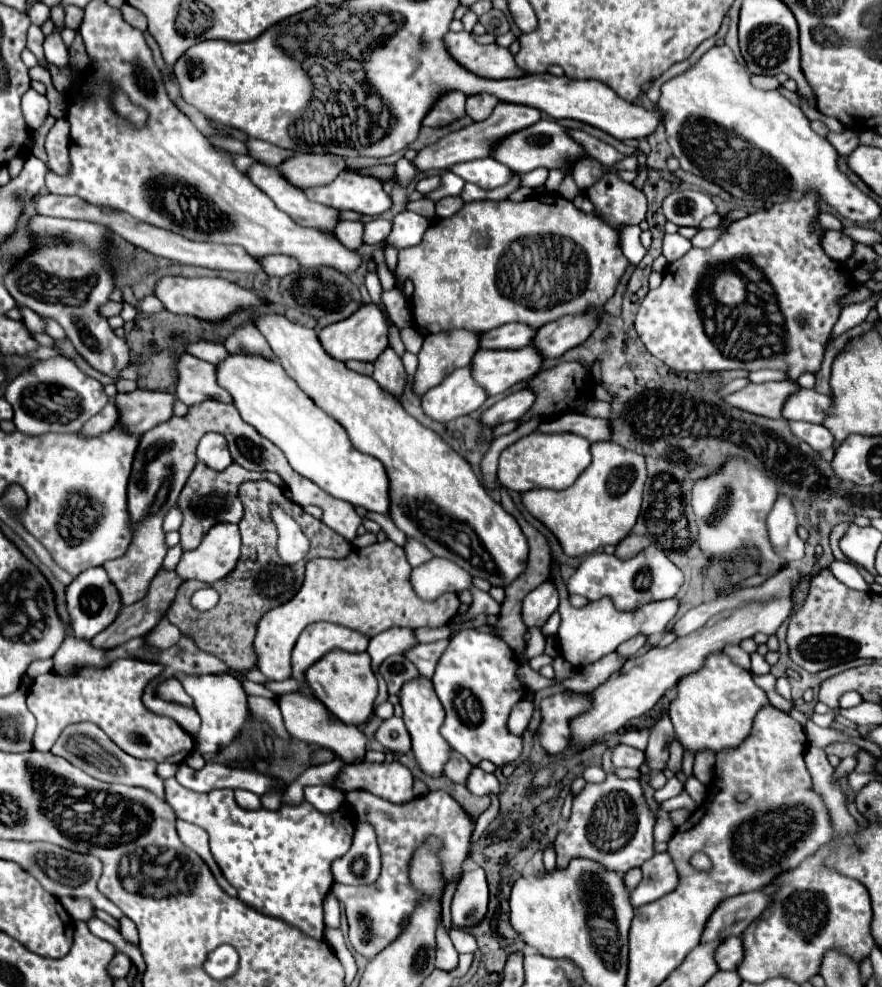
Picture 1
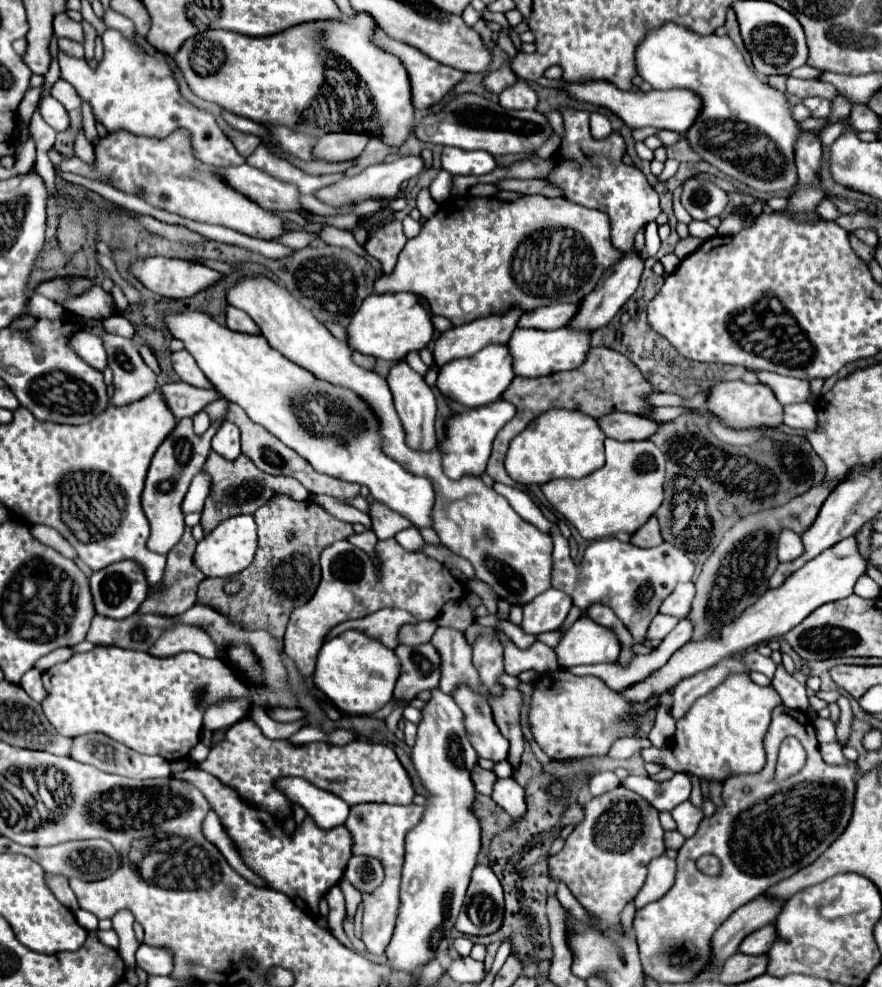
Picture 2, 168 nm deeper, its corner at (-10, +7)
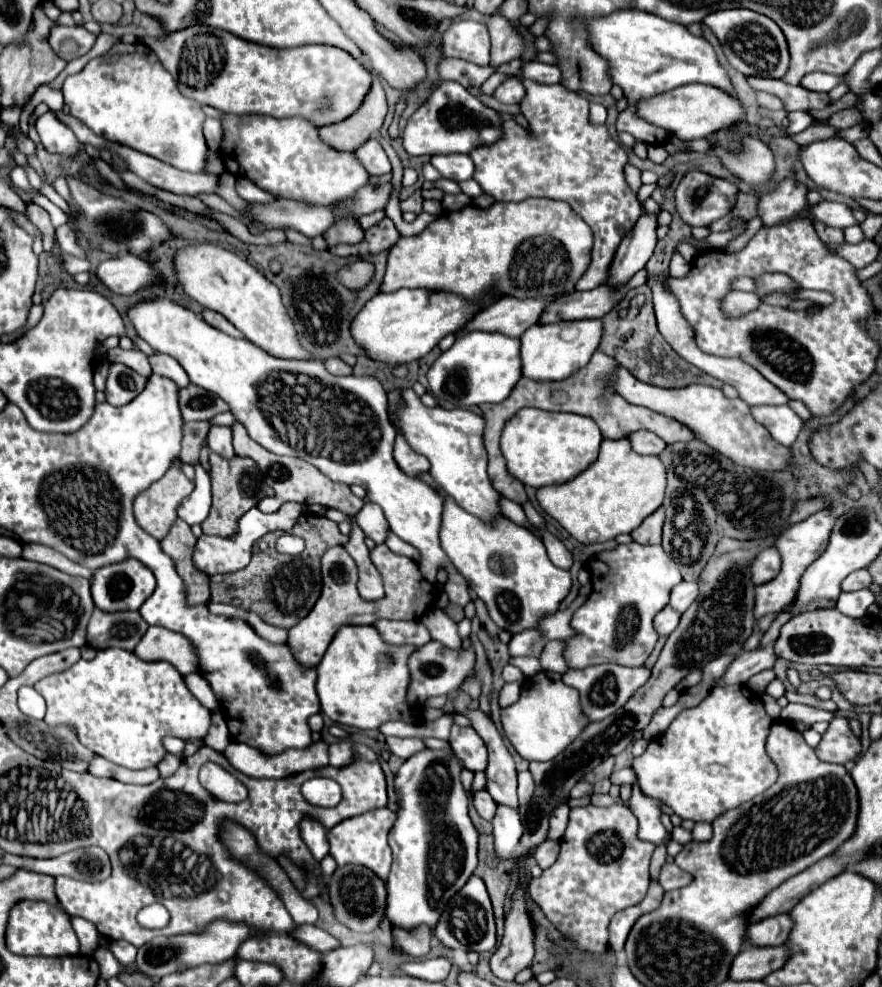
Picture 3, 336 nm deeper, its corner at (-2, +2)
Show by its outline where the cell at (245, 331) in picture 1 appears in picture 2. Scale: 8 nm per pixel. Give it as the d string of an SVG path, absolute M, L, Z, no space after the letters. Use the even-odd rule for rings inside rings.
M233 306L227 308L227 328L243 334L259 334L259 326L253 322L253 318Z

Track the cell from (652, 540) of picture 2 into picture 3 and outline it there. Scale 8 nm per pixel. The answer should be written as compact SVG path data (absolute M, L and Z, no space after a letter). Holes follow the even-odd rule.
M659 507L653 515L649 515L631 535L637 543L645 543L645 545L657 545L661 543L661 527L665 521L665 511L663 507Z

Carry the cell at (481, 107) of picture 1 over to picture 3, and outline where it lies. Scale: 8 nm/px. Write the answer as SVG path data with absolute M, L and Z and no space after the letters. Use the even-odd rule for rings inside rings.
M493 13L487 17L487 29L491 35L491 65L503 65L511 59L519 59L525 51L525 41L519 31L513 27L509 19L501 13Z

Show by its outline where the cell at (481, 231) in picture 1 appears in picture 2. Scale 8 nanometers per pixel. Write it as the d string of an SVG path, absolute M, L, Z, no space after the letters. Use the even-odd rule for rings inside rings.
M461 196L461 198L449 198L447 202L443 202L437 210L435 216L431 216L427 220L427 224L421 228L419 236L407 240L407 244L403 246L401 254L399 254L399 262L395 266L393 274L383 274L375 280L373 292L375 294L387 294L387 292L413 292L413 294L421 294L429 300L431 308L435 314L445 316L447 320L451 320L453 326L461 326L467 324L471 320L477 318L485 318L485 316L499 316L505 314L509 308L519 306L523 312L531 312L535 308L541 306L551 306L555 302L581 302L591 290L595 290L599 278L603 276L603 272L613 266L615 262L619 262L619 258L623 258L623 252L617 250L615 246L611 246L611 224L607 222L607 214L603 214L601 210L591 210L585 208L581 204L575 204L567 198L547 198L547 196L523 196L515 202L503 202L499 198L475 198L475 196Z

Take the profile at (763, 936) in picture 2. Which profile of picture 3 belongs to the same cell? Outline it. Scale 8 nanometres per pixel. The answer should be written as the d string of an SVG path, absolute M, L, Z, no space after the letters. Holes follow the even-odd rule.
M789 913L765 917L763 921L751 923L747 931L747 943L755 947L769 947L769 945L781 945L787 941L789 933L793 929L793 919Z

